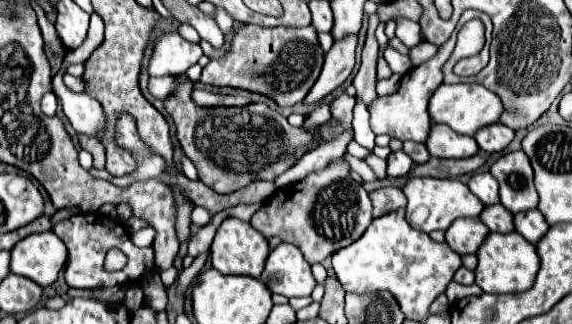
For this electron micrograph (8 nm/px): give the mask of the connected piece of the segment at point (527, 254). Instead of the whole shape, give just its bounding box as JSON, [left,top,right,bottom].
[474,232,540,294]

